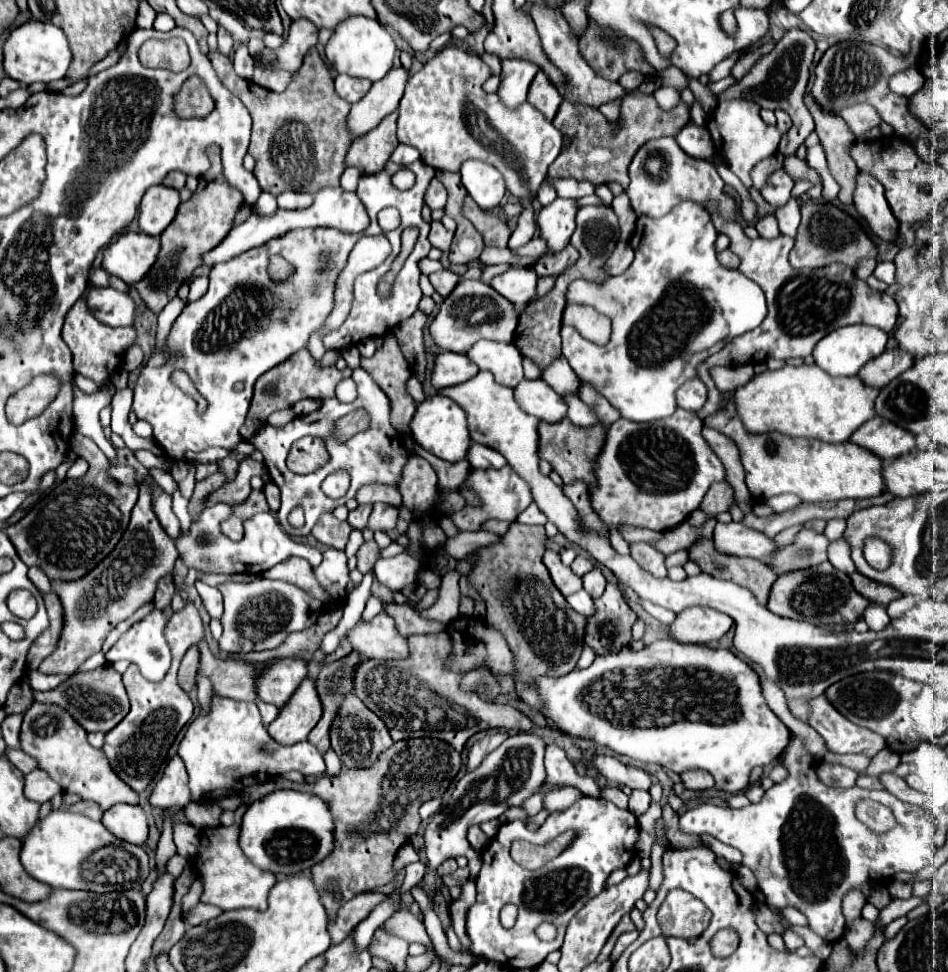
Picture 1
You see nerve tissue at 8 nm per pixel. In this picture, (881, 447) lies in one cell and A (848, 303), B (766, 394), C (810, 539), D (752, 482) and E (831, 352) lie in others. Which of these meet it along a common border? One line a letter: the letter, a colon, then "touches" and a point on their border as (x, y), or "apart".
A: apart
B: touches (862, 425)
C: apart
D: touches (868, 449)
E: apart

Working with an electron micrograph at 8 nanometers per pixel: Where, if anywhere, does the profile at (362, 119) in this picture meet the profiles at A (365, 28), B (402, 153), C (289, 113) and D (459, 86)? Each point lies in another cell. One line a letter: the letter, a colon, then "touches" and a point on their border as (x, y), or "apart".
A: touches (383, 76)
B: apart
C: touches (346, 122)
D: touches (404, 90)

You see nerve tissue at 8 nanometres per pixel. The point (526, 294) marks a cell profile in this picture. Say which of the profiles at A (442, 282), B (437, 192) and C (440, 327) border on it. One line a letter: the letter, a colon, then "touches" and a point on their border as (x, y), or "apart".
A: apart
B: apart
C: touches (505, 297)

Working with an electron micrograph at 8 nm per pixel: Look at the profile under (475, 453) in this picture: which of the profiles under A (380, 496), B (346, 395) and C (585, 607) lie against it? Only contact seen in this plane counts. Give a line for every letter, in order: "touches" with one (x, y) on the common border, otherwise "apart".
A: apart
B: apart
C: apart

